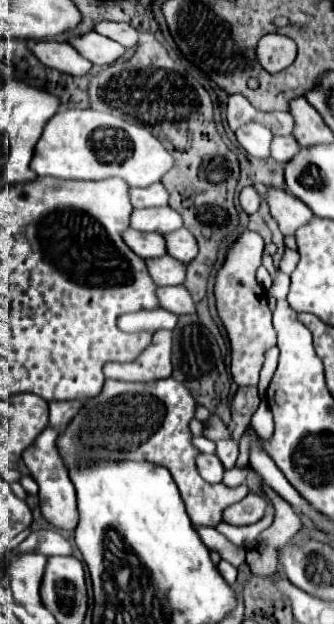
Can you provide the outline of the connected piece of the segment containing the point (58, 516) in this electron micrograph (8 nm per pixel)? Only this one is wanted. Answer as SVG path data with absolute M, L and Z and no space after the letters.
M47 427L35 441L31 447L25 449L23 453L23 461L27 465L27 469L31 471L33 479L37 481L39 485L39 501L41 501L41 513L43 517L59 527L59 529L67 529L67 531L73 531L75 525L77 525L77 503L75 503L75 487L67 475L67 469L63 465L63 459L57 451L57 441L59 433L53 429L53 427Z

